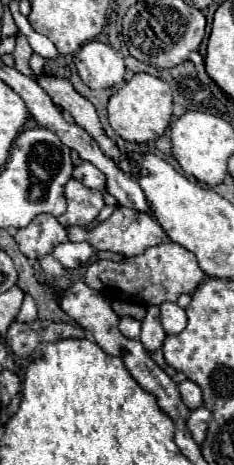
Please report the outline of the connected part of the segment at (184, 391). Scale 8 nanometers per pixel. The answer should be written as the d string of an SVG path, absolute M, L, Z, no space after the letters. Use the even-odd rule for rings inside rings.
M182 381L178 385L180 389L180 395L182 395L182 401L186 403L186 407L190 409L198 409L202 405L202 389L194 383L194 381Z

